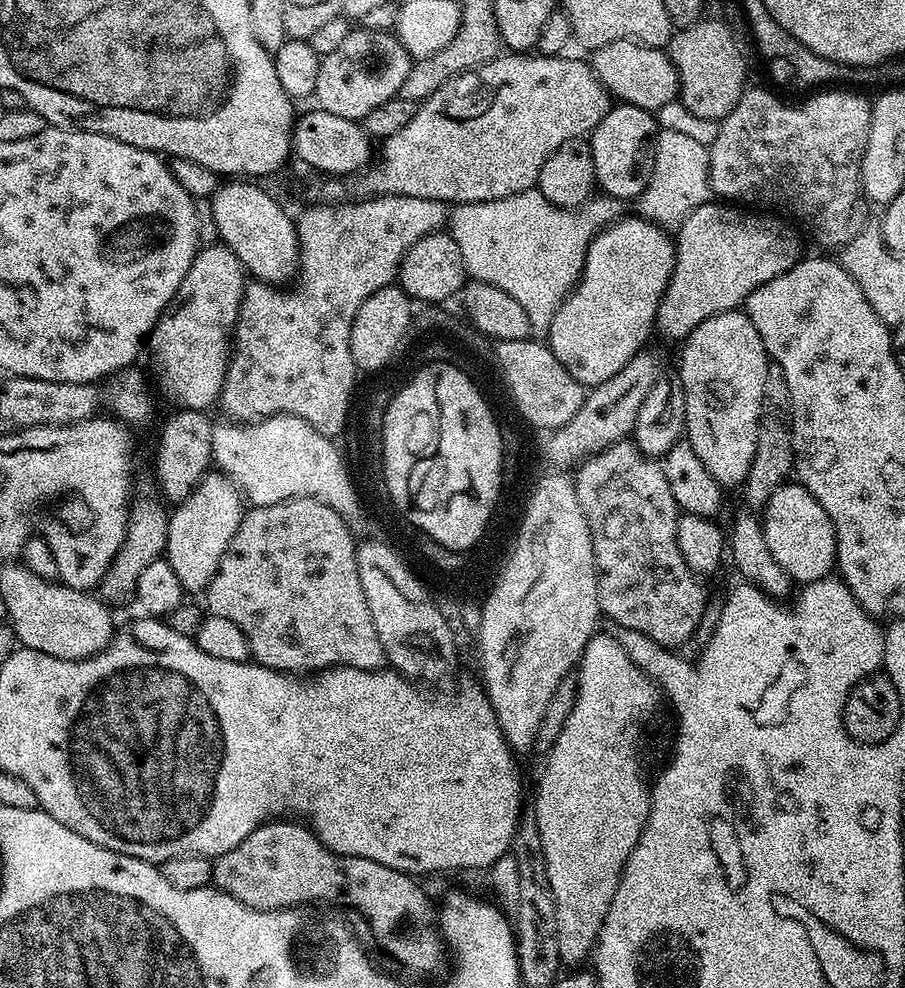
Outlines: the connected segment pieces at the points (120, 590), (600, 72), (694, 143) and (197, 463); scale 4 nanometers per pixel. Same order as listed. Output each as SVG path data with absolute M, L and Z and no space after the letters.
M140 500L131 505L128 514L128 532L124 535L122 546L118 554L113 558L112 564L106 570L104 577L98 585L99 599L109 606L124 604L136 595L138 577L150 562L161 559L166 548L166 537L168 534L169 509L163 508L156 500Z
M615 40L606 46L595 49L591 56L592 72L599 78L601 86L607 88L617 101L633 104L639 108L645 108L647 112L656 114L659 113L659 108L664 108L671 100L677 99L680 90L678 74L676 67L672 65L672 59L668 57L664 48L651 48L645 44L637 44L635 40Z
M672 128L657 131L652 177L644 193L638 197L639 215L652 224L679 226L695 208L709 203L711 196L708 144L688 132L675 132Z
M176 410L173 416L160 428L160 441L156 444L156 476L160 479L160 488L172 499L172 502L184 500L194 490L194 486L209 471L212 458L212 425L205 413L200 410Z

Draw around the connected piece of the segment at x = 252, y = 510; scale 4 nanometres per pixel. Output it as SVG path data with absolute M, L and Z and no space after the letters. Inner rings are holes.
M299 496L293 500L274 502L270 506L252 506L245 511L242 522L230 538L230 546L214 574L214 578L208 583L206 597L208 596L207 611L218 618L226 618L234 622L246 634L252 651L251 659L263 666L272 668L276 672L289 674L302 674L306 668L311 670L323 670L326 668L368 668L368 656L385 656L384 647L378 638L378 630L374 626L374 618L370 614L370 606L366 602L366 594L362 590L362 582L358 578L358 562L356 561L357 541L351 528L345 524L344 519L337 512L330 510L322 502L318 502L312 496Z

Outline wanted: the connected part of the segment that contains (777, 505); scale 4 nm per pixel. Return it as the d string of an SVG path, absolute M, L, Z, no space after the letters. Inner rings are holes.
M785 482L779 488L774 489L762 509L762 527L766 546L770 548L774 562L778 562L778 566L782 566L782 570L786 570L786 574L792 577L793 581L805 585L815 580L825 579L831 573L828 571L833 571L836 562L834 526L830 522L826 510L822 510L822 506L804 489L803 484Z

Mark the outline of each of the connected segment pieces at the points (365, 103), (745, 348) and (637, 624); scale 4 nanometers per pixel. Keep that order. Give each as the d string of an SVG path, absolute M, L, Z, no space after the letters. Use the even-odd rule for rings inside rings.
M363 26L353 27L346 39L320 61L314 100L322 111L341 118L363 121L370 110L390 102L400 94L406 74L410 74L413 59L392 32L379 32Z
M747 311L706 318L682 342L680 384L684 398L686 442L702 466L722 486L743 485L754 462L756 439L766 405L763 386L770 357Z
M623 442L614 444L612 447L605 449L596 455L589 456L583 463L575 469L574 483L576 493L578 494L578 502L582 506L582 514L586 514L587 522L591 528L592 546L594 548L596 566L602 566L602 578L596 578L598 586L598 598L600 599L600 611L605 617L609 616L613 620L613 625L621 628L629 628L634 632L641 632L648 635L656 643L668 646L672 643L672 636L680 636L684 632L684 628L696 628L700 624L700 618L704 614L704 588L702 585L693 584L696 580L695 573L686 566L682 558L678 546L676 545L676 522L678 519L678 509L674 502L674 494L670 494L670 482L666 482L663 467L653 457L643 455L639 448L631 443Z

